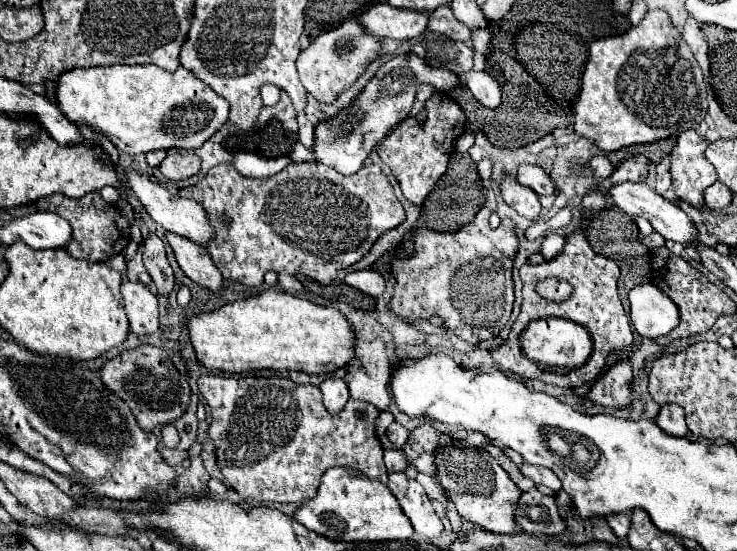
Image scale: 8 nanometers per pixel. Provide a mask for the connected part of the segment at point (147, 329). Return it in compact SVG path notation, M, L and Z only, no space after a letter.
M123 280L121 294L125 302L125 312L129 318L129 328L133 334L153 334L159 328L157 298L141 282Z

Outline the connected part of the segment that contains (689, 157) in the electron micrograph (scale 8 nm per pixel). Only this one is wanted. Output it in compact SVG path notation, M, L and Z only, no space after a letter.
M685 130L671 150L671 174L679 196L697 208L703 206L703 190L717 182L717 174L705 158L707 144L695 130Z

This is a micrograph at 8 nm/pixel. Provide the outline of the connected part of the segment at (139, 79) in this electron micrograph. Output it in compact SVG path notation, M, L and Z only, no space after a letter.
M101 66L67 70L57 80L55 102L73 124L89 126L91 130L105 134L109 140L121 142L121 150L129 156L173 148L195 150L225 124L229 114L229 104L189 70L179 68L177 72L165 72L157 66Z

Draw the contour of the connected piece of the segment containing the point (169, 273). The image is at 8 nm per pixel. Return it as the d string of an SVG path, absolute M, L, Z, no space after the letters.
M149 234L143 242L143 264L159 288L159 294L169 294L173 290L173 270L165 256L165 244L157 234Z

